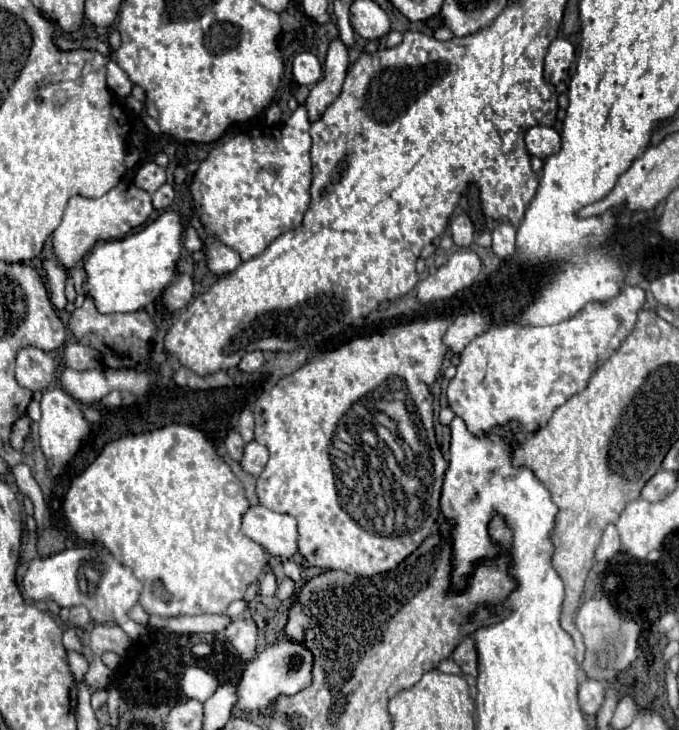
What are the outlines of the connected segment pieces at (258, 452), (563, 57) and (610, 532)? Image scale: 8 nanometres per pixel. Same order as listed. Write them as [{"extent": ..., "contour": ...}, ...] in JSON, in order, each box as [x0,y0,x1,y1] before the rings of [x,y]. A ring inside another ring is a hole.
[{"extent":[240,442,268,476],"contour":[[[248,442],[244,446],[244,454],[240,460],[240,466],[244,472],[258,476],[266,462],[268,462],[268,448],[264,448],[262,444],[256,444],[256,442]]]},{"extent":[544,38,574,84],"contour":[[[558,38],[550,44],[546,60],[544,60],[544,80],[550,84],[558,84],[568,76],[568,66],[574,60],[574,46],[564,40]]]},{"extent":[596,524,620,562],"contour":[[[608,524],[606,530],[604,530],[604,536],[602,536],[602,542],[600,542],[598,550],[596,550],[596,560],[608,562],[618,552],[620,552],[620,538],[618,538],[616,526],[614,524]]]}]

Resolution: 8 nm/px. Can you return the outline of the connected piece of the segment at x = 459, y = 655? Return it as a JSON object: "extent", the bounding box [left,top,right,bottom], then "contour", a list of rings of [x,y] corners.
{"extent":[452,636,478,676],"contour":[[[466,636],[452,654],[452,660],[462,668],[464,676],[478,676],[478,652],[472,636]]]}

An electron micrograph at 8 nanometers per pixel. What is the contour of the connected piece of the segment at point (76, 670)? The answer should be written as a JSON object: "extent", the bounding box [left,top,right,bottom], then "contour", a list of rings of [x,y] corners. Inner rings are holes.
{"extent":[68,652,88,682],"contour":[[[68,652],[68,664],[70,664],[70,670],[72,670],[74,678],[80,682],[82,676],[86,674],[86,670],[88,670],[86,658],[82,654],[78,654],[78,652]]]}

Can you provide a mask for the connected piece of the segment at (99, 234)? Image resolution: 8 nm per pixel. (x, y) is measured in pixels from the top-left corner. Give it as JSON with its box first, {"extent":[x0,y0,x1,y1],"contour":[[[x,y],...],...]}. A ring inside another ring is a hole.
{"extent":[52,182,152,268],"contour":[[[120,182],[118,186],[114,186],[110,192],[106,192],[100,198],[74,196],[74,198],[70,198],[70,202],[64,210],[60,226],[52,234],[54,254],[66,268],[72,268],[78,260],[82,260],[88,254],[88,250],[96,242],[122,238],[128,230],[144,224],[150,214],[152,214],[150,194],[136,188],[134,184],[126,184],[126,182]]]}

